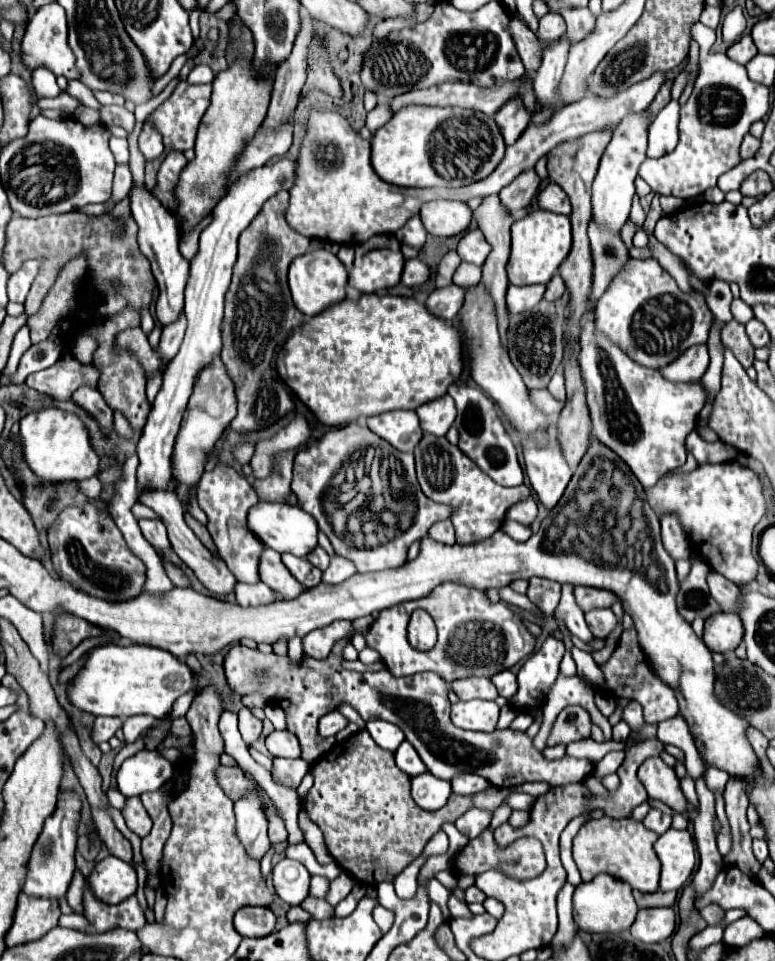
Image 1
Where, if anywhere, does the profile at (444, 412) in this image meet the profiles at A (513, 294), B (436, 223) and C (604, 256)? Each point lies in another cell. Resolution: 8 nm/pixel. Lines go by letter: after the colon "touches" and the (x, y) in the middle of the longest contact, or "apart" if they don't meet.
A: apart
B: apart
C: apart

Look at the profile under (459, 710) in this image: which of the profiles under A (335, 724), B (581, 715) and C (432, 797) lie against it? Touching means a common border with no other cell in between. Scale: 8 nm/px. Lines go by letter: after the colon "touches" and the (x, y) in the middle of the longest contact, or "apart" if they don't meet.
A: apart
B: apart
C: apart

